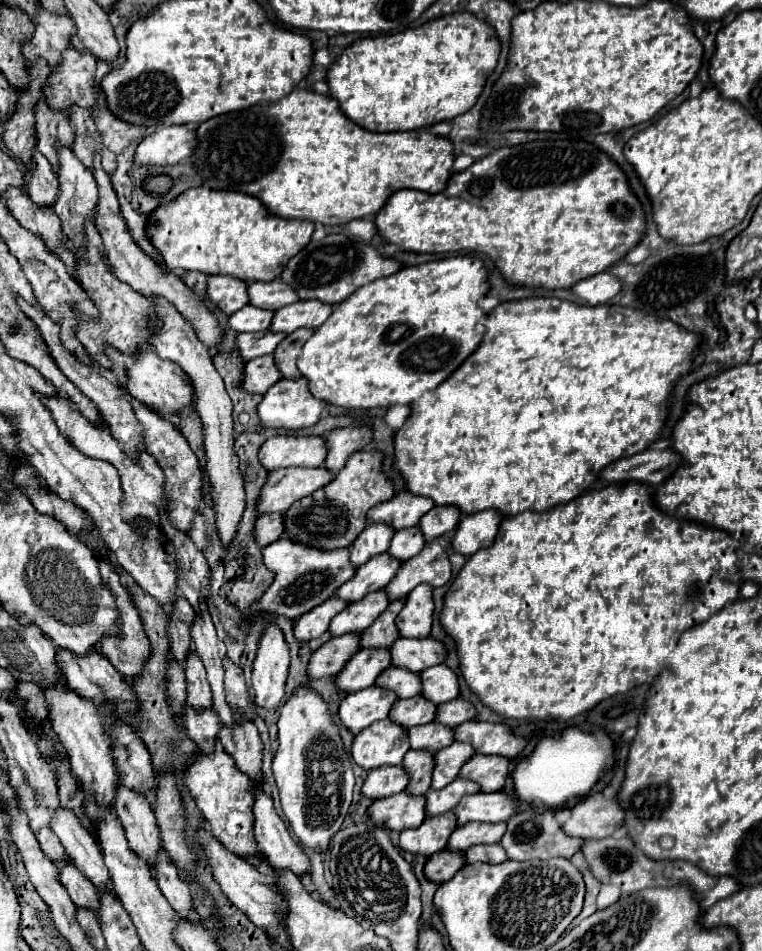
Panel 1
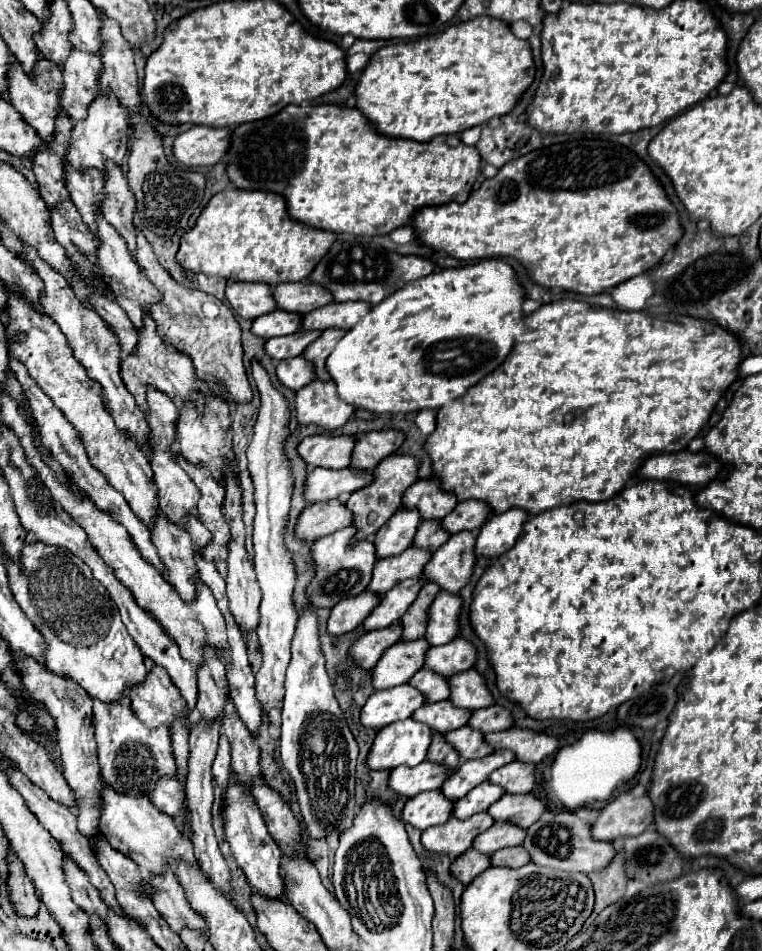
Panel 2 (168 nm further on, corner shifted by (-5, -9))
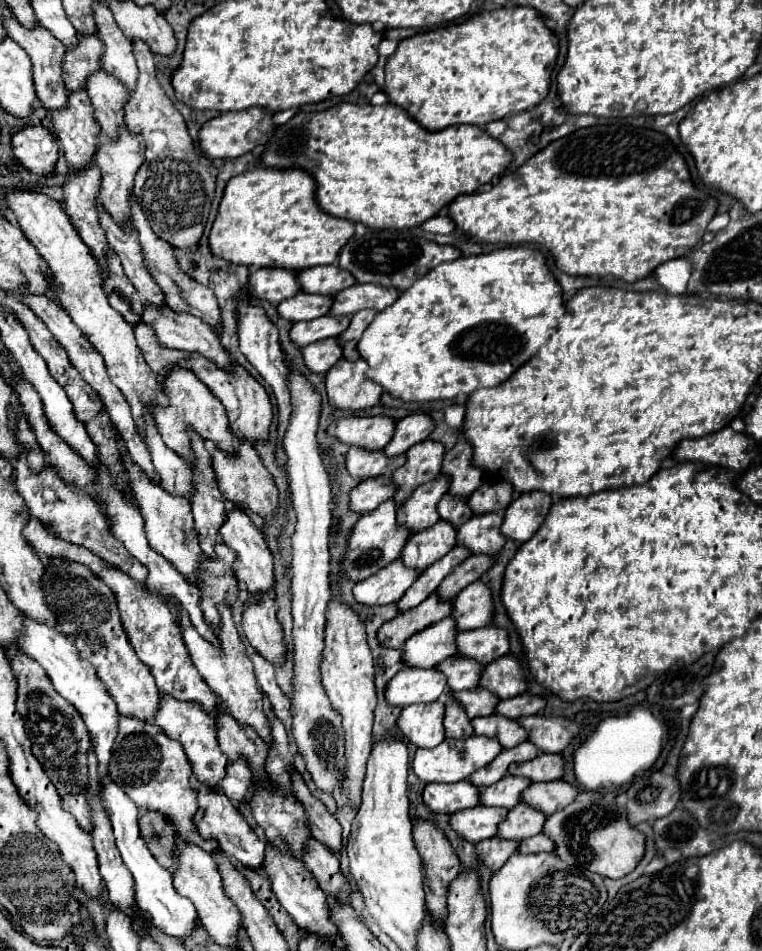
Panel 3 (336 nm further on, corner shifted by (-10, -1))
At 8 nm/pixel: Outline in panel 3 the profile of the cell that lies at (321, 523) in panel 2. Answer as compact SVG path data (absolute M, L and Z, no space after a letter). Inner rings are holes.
M378 476L378 478L362 480L348 494L350 510L356 514L366 514L366 512L374 510L376 506L380 506L382 502L386 502L388 498L392 498L394 490L396 488L394 488L390 476Z

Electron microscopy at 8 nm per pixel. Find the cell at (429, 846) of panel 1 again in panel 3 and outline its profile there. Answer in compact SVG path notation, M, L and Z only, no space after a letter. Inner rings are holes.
M474 806L462 812L454 812L450 816L450 828L462 836L466 842L480 842L496 836L496 826L506 818L506 808L490 808L490 806Z

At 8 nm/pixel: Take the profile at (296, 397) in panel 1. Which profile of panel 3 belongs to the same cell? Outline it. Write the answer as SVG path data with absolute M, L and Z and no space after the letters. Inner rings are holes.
M340 360L326 372L326 394L330 406L338 410L366 410L374 406L382 394L382 388L370 382L366 376L366 362Z

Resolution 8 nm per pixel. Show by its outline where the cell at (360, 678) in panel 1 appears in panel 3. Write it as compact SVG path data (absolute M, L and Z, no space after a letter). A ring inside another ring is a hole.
M452 618L430 624L430 628L420 630L410 636L402 646L402 662L408 668L434 668L438 662L456 654L454 644L456 628Z

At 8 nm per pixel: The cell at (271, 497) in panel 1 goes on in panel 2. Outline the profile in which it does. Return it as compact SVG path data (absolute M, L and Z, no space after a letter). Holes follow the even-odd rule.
M315 468L307 474L305 498L311 504L321 500L331 500L331 498L345 498L345 496L351 496L355 490L365 488L371 482L373 482L373 476L367 470Z

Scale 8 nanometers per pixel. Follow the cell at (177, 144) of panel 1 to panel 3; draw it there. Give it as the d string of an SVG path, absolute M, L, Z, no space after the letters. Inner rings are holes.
M248 108L244 112L224 112L212 120L208 120L198 130L198 148L208 158L236 158L250 152L254 146L264 144L270 138L270 130L274 130L272 114L262 108Z

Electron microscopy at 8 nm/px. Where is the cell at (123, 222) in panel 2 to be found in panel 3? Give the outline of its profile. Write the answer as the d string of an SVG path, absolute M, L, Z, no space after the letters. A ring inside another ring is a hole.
M136 198L130 200L130 214L132 214L134 228L138 230L138 240L140 240L140 246L142 246L142 258L146 262L146 268L148 268L150 276L154 278L154 282L162 288L164 298L170 304L170 308L174 308L178 312L188 312L192 316L198 316L200 320L204 320L206 324L210 324L212 328L216 328L220 324L220 308L218 308L218 302L214 298L214 292L210 288L206 288L206 286L200 286L198 282L194 282L192 278L188 278L186 274L182 274L178 270L176 258L174 258L168 242L162 240L162 238L158 238L150 230L150 224L146 222L146 216L142 214L142 208L138 206Z

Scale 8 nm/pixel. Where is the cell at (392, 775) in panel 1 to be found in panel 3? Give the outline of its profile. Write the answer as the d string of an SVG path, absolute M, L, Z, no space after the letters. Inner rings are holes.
M470 736L466 740L444 740L434 750L418 748L412 768L416 776L424 782L458 782L458 780L466 780L474 770L492 762L500 750L502 746L494 738L486 738L486 736Z

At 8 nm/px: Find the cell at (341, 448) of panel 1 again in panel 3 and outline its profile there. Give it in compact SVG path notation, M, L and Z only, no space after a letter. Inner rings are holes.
M410 414L406 418L402 418L400 422L396 422L396 430L392 440L384 446L384 454L386 456L398 456L404 454L410 446L422 442L428 438L428 434L434 430L434 424L430 420L428 414Z

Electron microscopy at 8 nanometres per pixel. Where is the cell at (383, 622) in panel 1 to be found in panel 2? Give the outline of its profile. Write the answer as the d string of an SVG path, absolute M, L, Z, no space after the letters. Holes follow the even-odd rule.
M429 582L421 588L417 600L413 602L413 606L405 612L405 616L401 620L403 622L403 640L417 640L425 634L429 606L439 592L441 592L441 588L435 582Z

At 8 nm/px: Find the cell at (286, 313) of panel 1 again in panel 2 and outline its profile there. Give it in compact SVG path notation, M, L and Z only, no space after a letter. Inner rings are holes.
M331 302L329 306L321 306L309 314L305 314L303 328L305 330L327 330L327 328L353 328L367 312L367 302Z

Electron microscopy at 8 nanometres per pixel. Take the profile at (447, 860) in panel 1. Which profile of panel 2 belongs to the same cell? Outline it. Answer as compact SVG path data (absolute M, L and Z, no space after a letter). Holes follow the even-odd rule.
M471 848L471 850L467 850L465 854L461 854L461 856L453 862L451 870L453 870L453 874L455 874L457 878L461 878L463 884L471 884L473 878L477 878L477 876L479 876L481 872L485 872L489 866L491 866L491 856Z

